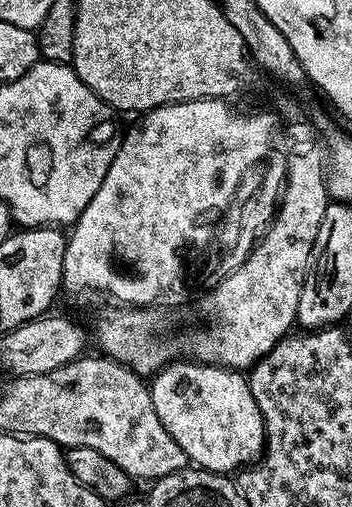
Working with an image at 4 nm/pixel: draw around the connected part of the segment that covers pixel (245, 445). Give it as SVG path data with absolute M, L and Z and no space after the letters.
M174 362L163 367L161 371L153 377L153 382L149 385L151 397L154 399L156 414L159 415L160 422L163 423L164 430L175 440L176 446L183 451L187 461L191 465L197 466L207 472L217 472L219 474L233 473L233 468L242 468L245 464L250 464L253 460L261 461L264 456L266 446L266 424L262 421L262 412L258 409L256 398L252 398L250 385L247 377L241 371L228 368L219 368L216 364L199 364L197 362Z

